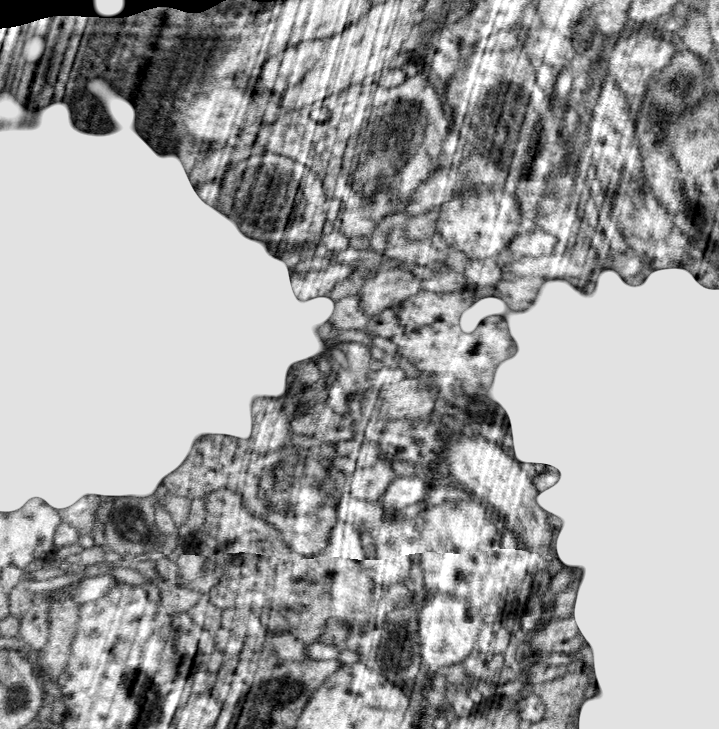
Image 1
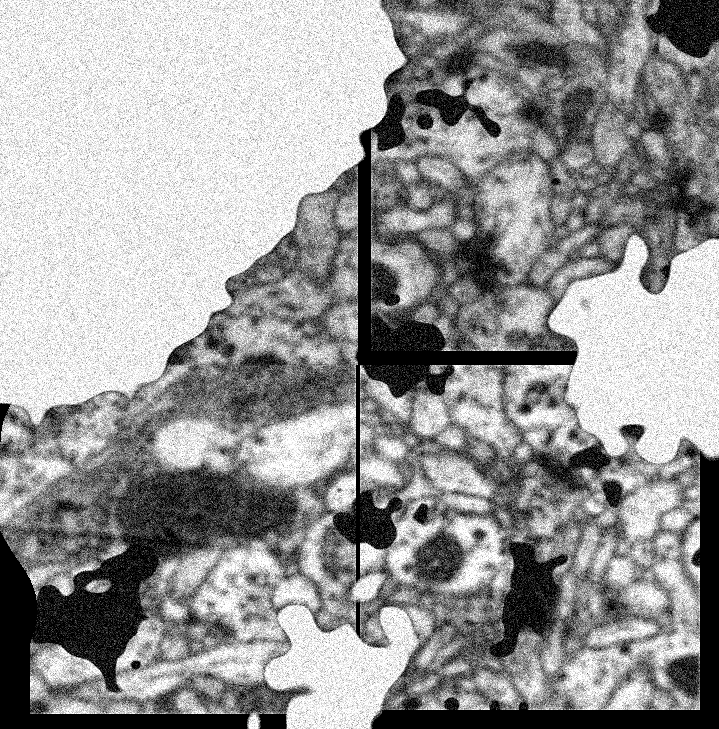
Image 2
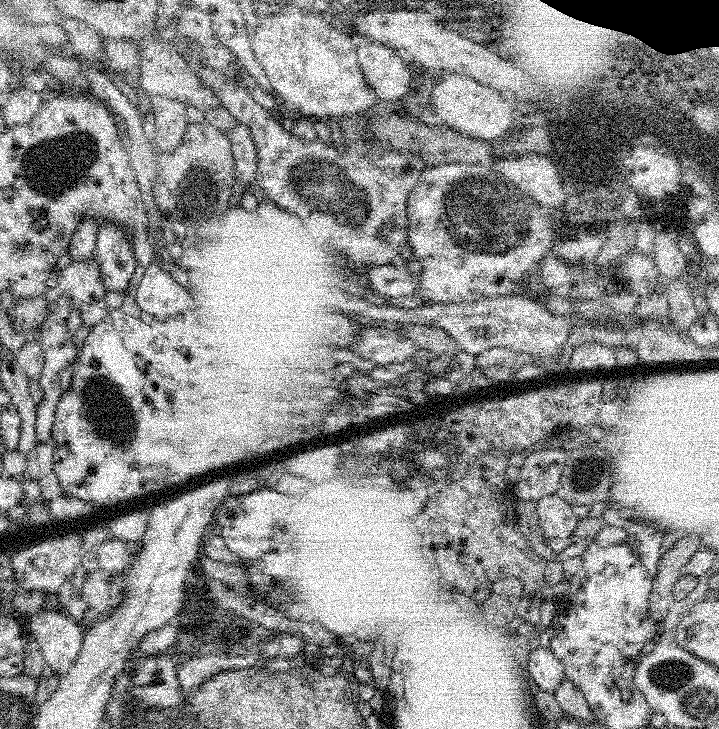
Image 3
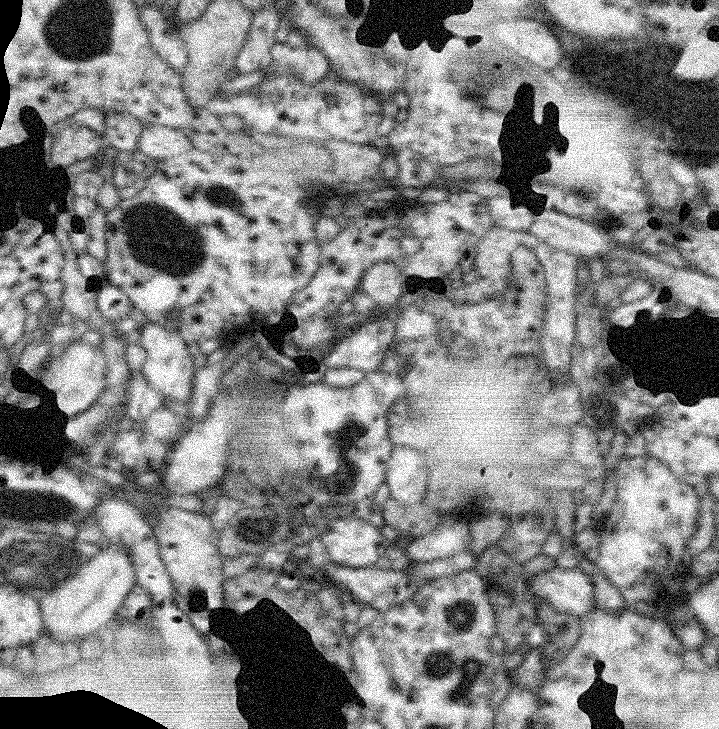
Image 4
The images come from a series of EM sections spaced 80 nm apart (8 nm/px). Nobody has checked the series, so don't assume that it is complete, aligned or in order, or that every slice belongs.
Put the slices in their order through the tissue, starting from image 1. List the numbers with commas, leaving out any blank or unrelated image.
1, 3, 4, 2

